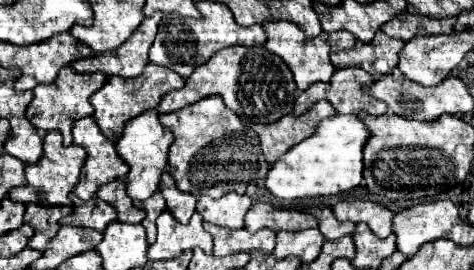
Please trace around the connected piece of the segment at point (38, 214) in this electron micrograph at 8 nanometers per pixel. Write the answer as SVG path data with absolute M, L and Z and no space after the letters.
M27 204L25 212L25 224L29 224L35 230L35 236L29 240L29 248L43 252L45 244L57 234L59 220L73 212L71 206L39 206L39 204Z

